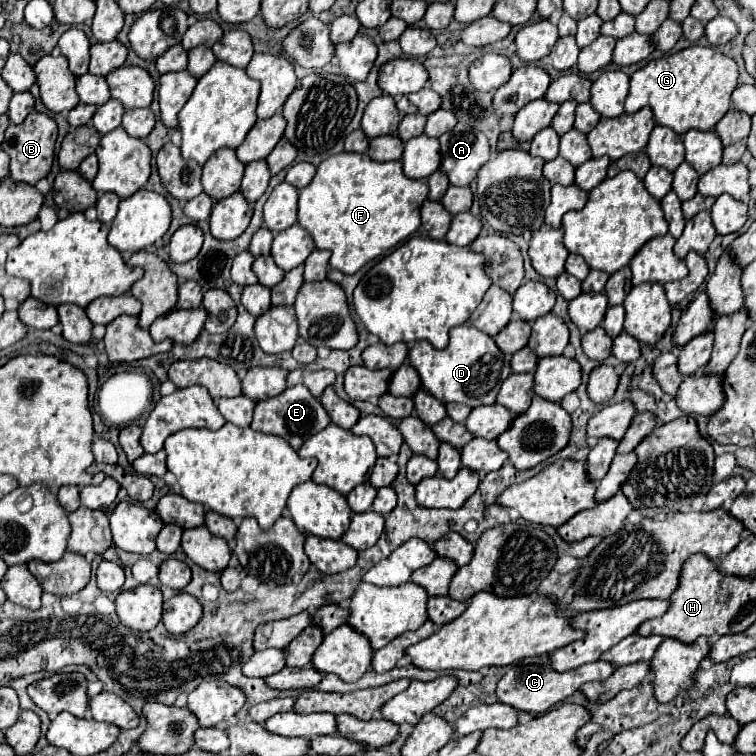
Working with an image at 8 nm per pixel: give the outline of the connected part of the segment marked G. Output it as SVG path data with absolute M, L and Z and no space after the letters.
M691 45L679 53L649 61L643 69L631 75L631 89L625 101L625 111L635 113L641 107L651 107L659 125L671 127L677 135L689 129L711 131L731 105L731 93L737 87L737 63L721 51L703 45Z

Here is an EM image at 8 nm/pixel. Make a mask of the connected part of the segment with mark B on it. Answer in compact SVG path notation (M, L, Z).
M31 113L19 125L9 125L5 131L5 141L1 149L11 157L11 179L35 185L39 179L47 177L55 159L55 141L57 141L57 123L45 113Z

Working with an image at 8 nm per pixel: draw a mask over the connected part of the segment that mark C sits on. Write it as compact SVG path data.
M549 655L527 657L523 661L519 661L519 665L511 665L509 667L509 671L499 679L495 695L497 695L499 703L511 705L513 709L519 709L519 711L525 711L525 713L543 715L553 705L557 705L559 701L563 701L565 697L573 695L583 683L587 683L587 681L603 681L611 673L613 673L613 665L609 665L605 661L595 661L595 663L587 663L583 667L565 671L565 673L555 673L549 667Z

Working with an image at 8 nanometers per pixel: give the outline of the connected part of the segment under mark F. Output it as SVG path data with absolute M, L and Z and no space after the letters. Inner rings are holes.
M339 153L321 161L313 181L299 191L299 225L305 227L317 249L331 251L329 265L345 275L357 273L363 265L389 251L397 243L405 241L421 225L419 209L427 199L429 185L423 179L409 179L403 175L401 161L379 163L367 153Z

